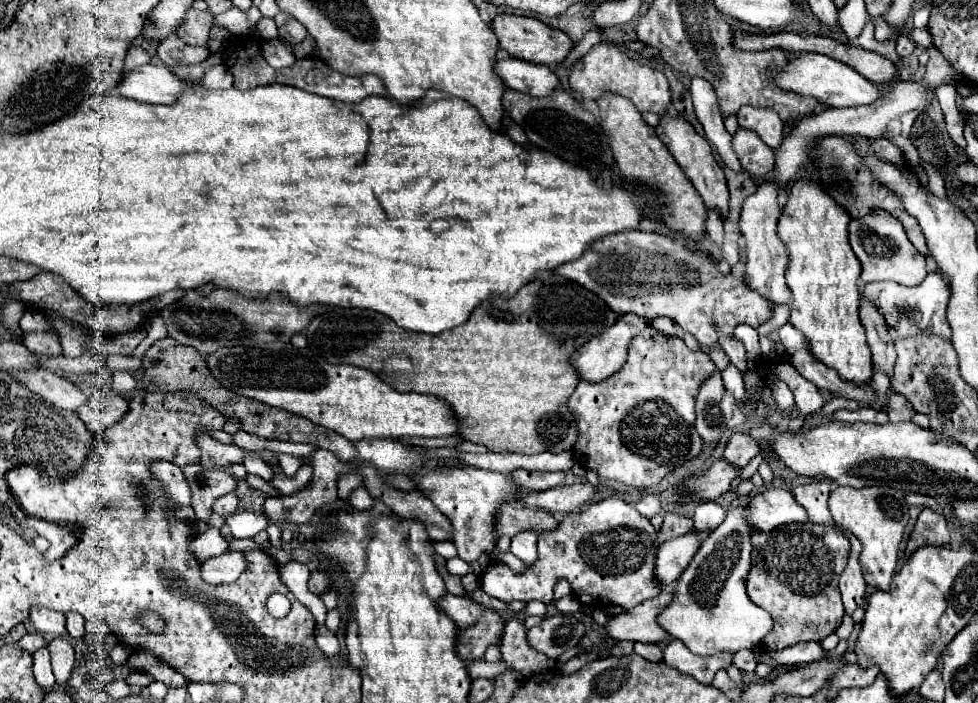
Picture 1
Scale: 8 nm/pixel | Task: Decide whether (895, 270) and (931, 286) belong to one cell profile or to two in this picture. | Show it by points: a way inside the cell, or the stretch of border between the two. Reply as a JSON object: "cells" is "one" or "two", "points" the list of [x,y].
{"cells":"two","points":[[862,285],[876,281],[895,281],[902,285],[914,286],[921,283],[929,273]]}

